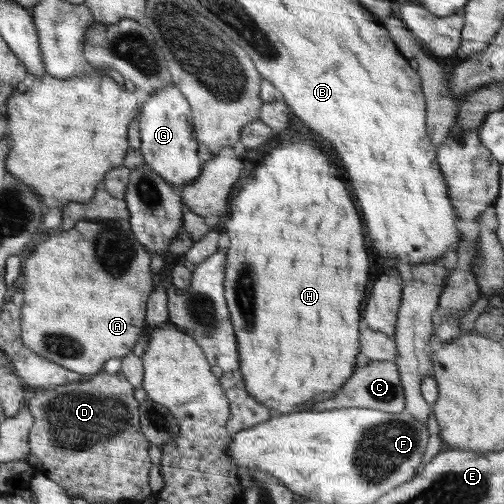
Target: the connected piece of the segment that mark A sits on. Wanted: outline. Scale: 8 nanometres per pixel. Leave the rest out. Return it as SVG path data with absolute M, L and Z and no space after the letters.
M129 219L77 222L74 228L36 246L22 262L20 278L24 280L19 282L28 290L22 339L36 354L91 376L102 372L108 360L134 352L145 328L147 302L154 287L150 253L135 237Z

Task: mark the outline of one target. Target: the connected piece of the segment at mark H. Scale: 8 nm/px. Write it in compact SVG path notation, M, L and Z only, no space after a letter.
M294 137L292 142L292 145L278 144L278 147L272 149L268 155L264 157L262 162L258 162L258 165L255 167L256 170L252 171L250 176L246 178L246 183L242 184L242 188L240 188L238 194L232 197L232 201L229 202L229 219L226 223L226 234L228 234L230 238L230 248L228 248L228 252L224 250L226 256L228 256L228 266L225 268L226 278L223 284L224 296L230 313L230 320L234 329L234 334L236 334L235 337L240 363L239 369L242 373L242 378L244 379L245 389L256 402L267 406L270 411L280 415L294 412L304 412L304 410L312 410L312 408L308 408L308 406L312 406L314 402L322 402L322 400L332 398L332 396L334 396L342 388L342 386L346 384L348 378L352 376L352 373L356 369L356 356L360 354L360 345L358 340L358 336L360 336L358 326L362 324L362 320L360 320L360 306L362 306L362 300L364 300L364 296L366 296L366 284L368 284L368 280L370 280L370 262L368 262L368 252L366 252L366 248L364 248L364 230L362 230L362 218L360 218L360 216L358 216L358 212L356 212L356 206L354 206L352 194L350 194L350 190L348 190L346 182L342 180L342 174L340 174L340 170L338 170L338 164L332 160L332 154L330 154L330 152L326 152L326 150L322 148L322 144L320 144L320 142L316 142L316 140L310 139L308 142L306 142L306 144L300 144L300 142L302 142L302 137Z

